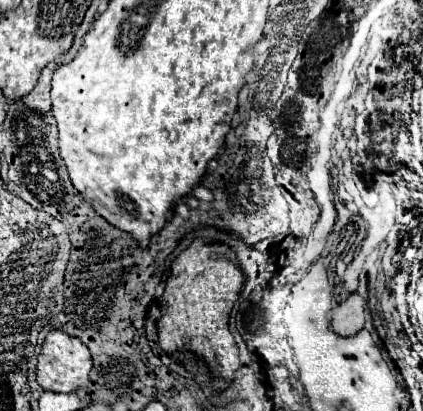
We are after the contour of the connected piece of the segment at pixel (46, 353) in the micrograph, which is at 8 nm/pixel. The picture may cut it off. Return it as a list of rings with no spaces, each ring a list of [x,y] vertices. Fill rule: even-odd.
[[[50,331],[46,335],[46,341],[42,345],[42,351],[36,363],[36,381],[44,391],[72,393],[88,383],[90,369],[92,369],[92,357],[88,347],[80,339],[70,337],[64,331]]]

